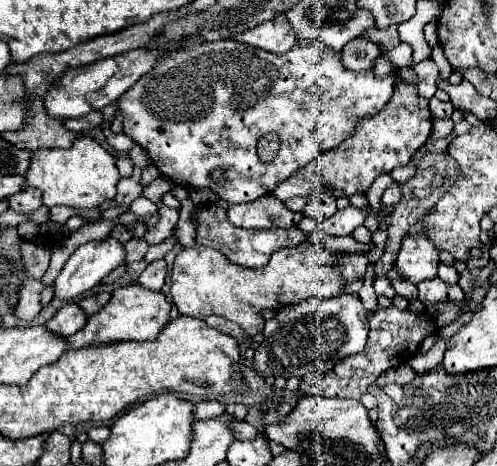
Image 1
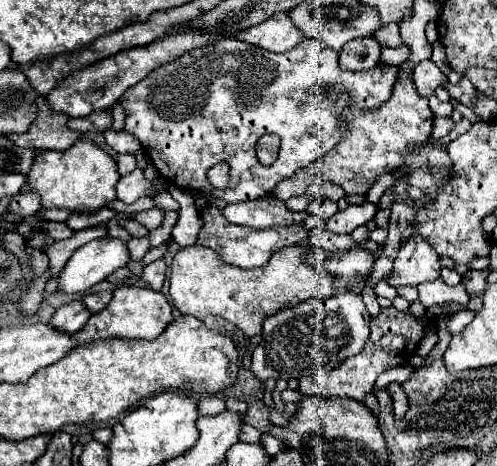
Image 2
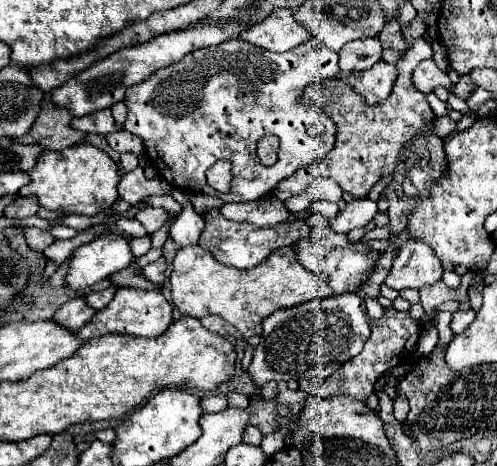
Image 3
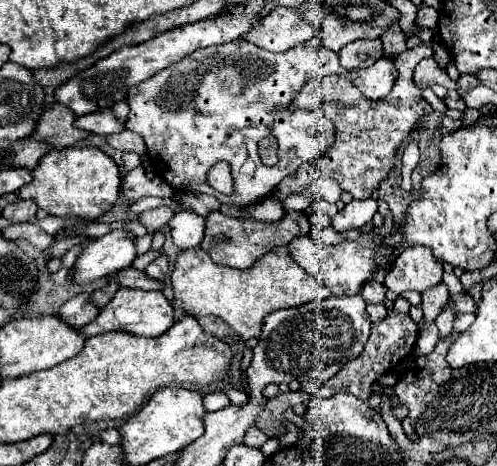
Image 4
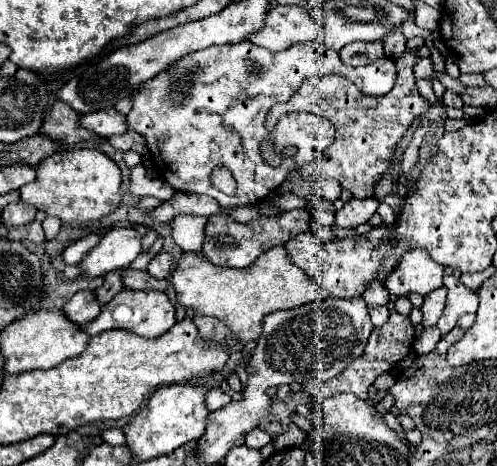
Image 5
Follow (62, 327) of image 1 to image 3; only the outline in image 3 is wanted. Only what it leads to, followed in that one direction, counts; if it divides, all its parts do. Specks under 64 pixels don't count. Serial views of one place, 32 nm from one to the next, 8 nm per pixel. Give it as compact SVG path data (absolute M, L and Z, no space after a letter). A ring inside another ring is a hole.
M78 296L78 298L72 298L66 304L62 304L58 308L58 312L54 314L54 320L72 332L78 332L84 324L88 324L92 320L94 314L96 314L96 310L92 306L88 306L86 298Z

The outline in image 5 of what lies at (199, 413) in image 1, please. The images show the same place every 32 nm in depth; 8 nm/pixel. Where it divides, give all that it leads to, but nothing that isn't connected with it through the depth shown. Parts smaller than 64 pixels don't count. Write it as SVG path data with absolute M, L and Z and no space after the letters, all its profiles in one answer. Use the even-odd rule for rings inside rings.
M212 388L212 390L208 392L208 396L206 396L206 404L208 404L208 408L210 408L212 412L224 408L230 400L232 400L232 398L230 398L226 392L222 392L220 388Z

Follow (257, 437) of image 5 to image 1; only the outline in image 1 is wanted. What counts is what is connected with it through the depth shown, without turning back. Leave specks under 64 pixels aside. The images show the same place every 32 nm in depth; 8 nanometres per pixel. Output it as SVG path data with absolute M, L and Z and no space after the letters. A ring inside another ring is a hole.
M236 422L234 432L236 432L238 440L254 440L258 436L258 430L254 426L250 426L248 422Z

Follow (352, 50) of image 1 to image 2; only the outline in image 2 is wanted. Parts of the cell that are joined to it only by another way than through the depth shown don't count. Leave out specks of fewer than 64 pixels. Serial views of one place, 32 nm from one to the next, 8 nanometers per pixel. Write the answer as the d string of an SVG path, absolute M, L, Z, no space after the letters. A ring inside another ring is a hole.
M374 38L352 40L340 50L340 68L342 70L370 70L380 62L380 44Z

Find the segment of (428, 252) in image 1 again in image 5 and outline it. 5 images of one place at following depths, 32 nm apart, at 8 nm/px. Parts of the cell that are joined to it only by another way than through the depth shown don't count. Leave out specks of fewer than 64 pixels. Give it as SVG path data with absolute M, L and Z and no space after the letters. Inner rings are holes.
M412 250L404 254L384 286L398 298L406 298L408 294L426 296L442 286L442 270L444 268L432 262L424 250Z

